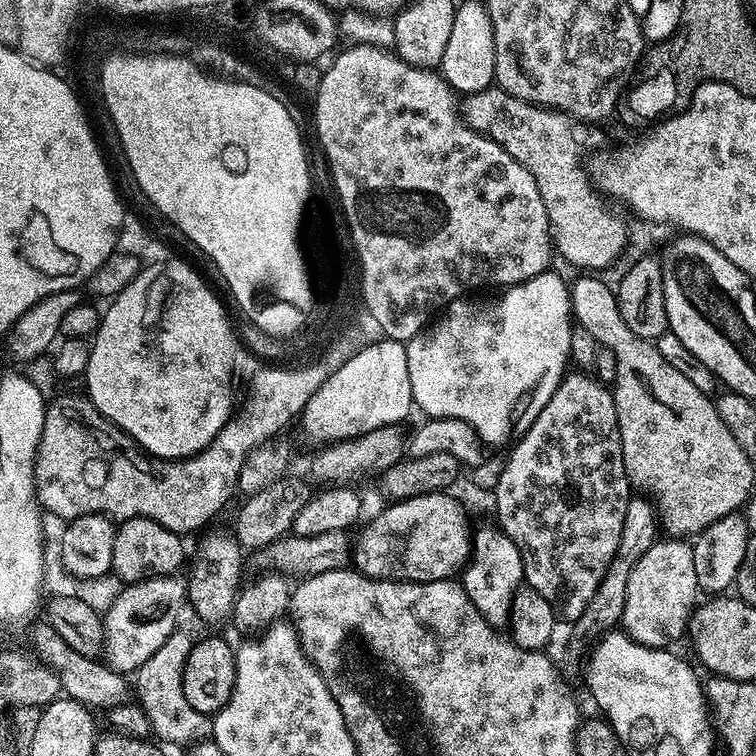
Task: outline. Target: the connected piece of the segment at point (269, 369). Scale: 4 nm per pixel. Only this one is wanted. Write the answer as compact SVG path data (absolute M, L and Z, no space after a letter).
M328 362L304 364L301 368L288 366L260 366L252 382L252 413L241 421L233 419L197 456L187 460L161 460L157 465L138 447L135 440L112 424L98 411L91 400L80 396L64 396L44 409L44 429L36 451L36 498L45 513L53 512L67 522L79 516L98 514L113 522L123 522L141 516L150 518L166 530L187 534L204 527L220 510L228 498L228 491L237 487L239 471L254 448L269 441L275 432L299 417L310 398L326 382L333 371Z

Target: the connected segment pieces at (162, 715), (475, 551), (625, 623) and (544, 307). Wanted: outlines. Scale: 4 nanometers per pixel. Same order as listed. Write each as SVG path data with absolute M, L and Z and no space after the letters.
M184 626L177 627L176 631L170 634L170 638L162 642L162 647L155 654L150 654L150 658L146 658L146 662L142 662L142 666L134 673L135 699L140 709L148 716L157 741L169 740L172 744L182 744L186 740L203 740L211 733L212 722L209 713L194 710L194 706L186 702L186 694L182 694L184 663L186 658L190 658L193 643L194 636L191 636Z
M499 526L476 528L472 537L470 559L462 568L462 587L465 594L474 602L474 606L491 624L504 626L508 623L510 602L524 579L522 558L518 546L510 542L508 535Z
M684 538L657 539L638 558L638 562L630 570L630 582L626 582L626 606L620 616L620 624L623 631L627 632L635 644L641 644L647 648L668 648L676 639L683 637L688 629L688 617L697 607L698 577L694 574L694 554L691 543Z
M555 270L538 274L521 284L505 287L497 296L500 296L497 300L472 300L476 298L453 300L447 308L443 309L439 318L433 319L427 328L423 328L418 335L407 341L404 344L404 349L406 350L406 367L410 370L410 390L412 391L415 407L419 411L421 408L425 412L423 415L428 418L438 416L442 418L458 418L475 430L476 437L480 440L481 445L489 446L488 444L493 444L494 447L500 448L503 444L505 446L511 445L517 434L523 434L532 425L538 418L542 406L546 406L546 402L550 402L554 390L558 387L560 381L564 379L566 369L569 367L567 364L570 364L569 352L574 331L574 317L572 315L572 293L569 281L560 276Z

